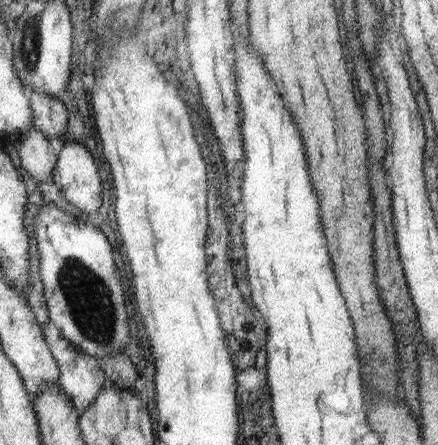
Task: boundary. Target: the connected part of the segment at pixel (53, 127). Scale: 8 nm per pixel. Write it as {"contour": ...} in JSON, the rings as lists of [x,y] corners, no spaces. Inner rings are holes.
{"contour":[[[34,89],[27,92],[32,113],[34,127],[43,133],[47,140],[51,138],[63,139],[67,130],[67,109],[61,99],[37,93]]]}

